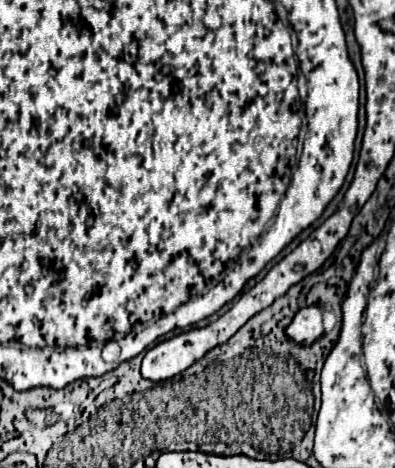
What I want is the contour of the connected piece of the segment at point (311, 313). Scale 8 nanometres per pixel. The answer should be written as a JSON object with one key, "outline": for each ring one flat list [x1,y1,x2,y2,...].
{"outline":[[311,304,311,306,297,310,291,324,285,328,285,336,301,346,311,346,313,342,323,338,325,336,323,306]]}

